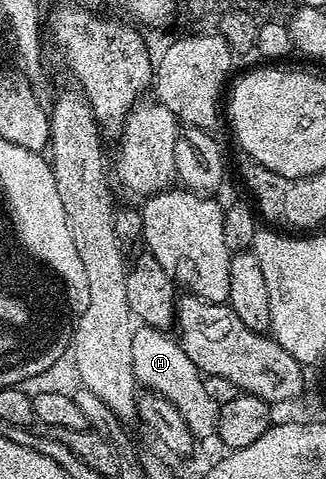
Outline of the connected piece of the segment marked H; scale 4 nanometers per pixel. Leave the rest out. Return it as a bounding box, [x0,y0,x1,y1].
[131,325,219,440]

